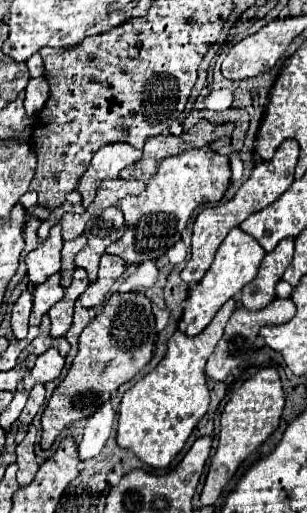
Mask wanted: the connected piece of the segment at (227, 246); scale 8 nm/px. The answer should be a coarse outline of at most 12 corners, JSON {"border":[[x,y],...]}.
{"border":[[240,228],[190,290],[182,320],[198,336],[248,282],[266,252]]}

